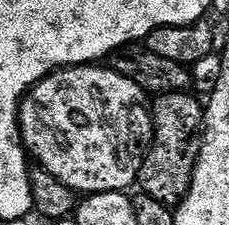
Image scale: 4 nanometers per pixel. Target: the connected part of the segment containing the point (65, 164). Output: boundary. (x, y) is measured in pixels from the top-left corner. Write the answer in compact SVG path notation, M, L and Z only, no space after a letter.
M103 64L65 66L45 76L28 93L19 105L19 134L28 155L35 158L42 169L47 170L61 184L65 184L76 195L104 194L105 192L127 192L137 182L137 166L133 161L119 162L119 149L127 142L131 130L131 109L145 98L145 91L133 80L121 76Z

